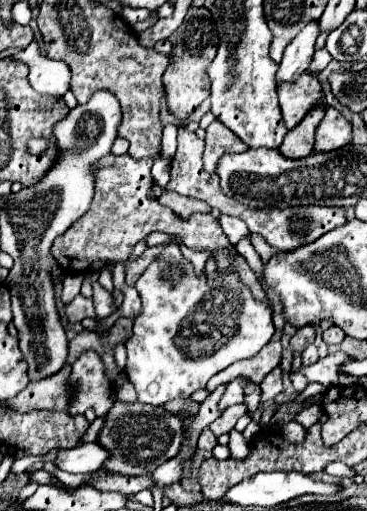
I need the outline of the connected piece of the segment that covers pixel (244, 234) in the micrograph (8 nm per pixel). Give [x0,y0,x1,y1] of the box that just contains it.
[219,216,251,246]

